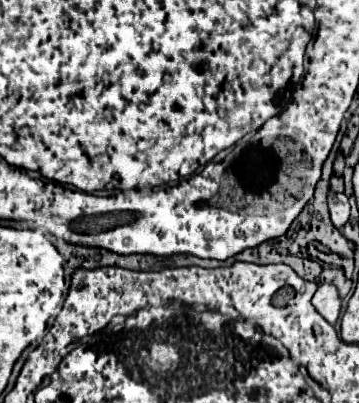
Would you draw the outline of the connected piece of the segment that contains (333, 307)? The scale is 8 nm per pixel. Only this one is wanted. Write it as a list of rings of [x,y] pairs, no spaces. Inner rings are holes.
[[[322,283],[312,299],[312,305],[316,307],[316,311],[330,323],[334,325],[338,315],[340,315],[340,307],[342,307],[342,299],[338,295],[338,289],[330,283]]]

